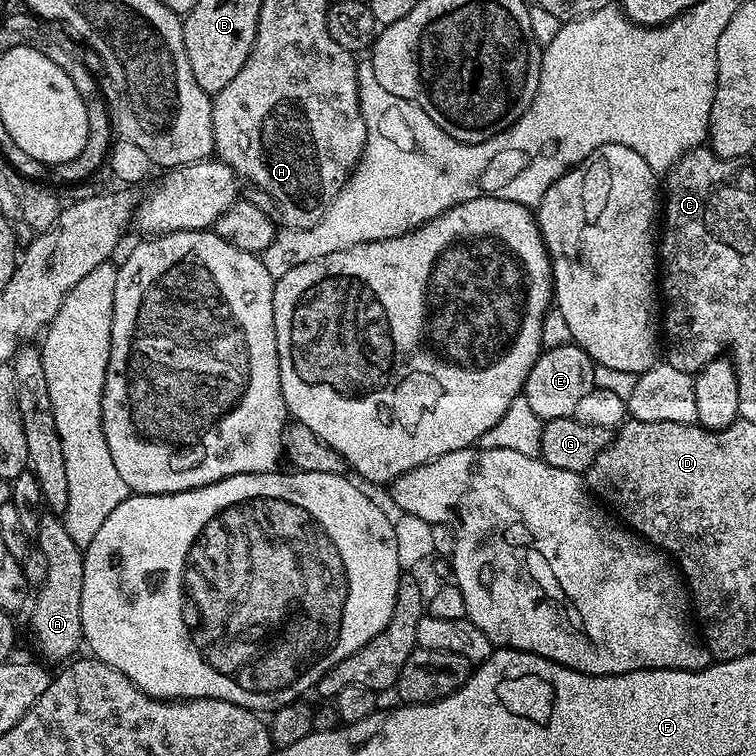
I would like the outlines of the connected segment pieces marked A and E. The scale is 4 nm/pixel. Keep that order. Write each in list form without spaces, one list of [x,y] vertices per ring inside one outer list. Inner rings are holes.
[[[44,514],[40,517],[40,525],[34,537],[35,547],[40,548],[43,557],[46,558],[46,580],[42,582],[35,593],[36,601],[32,604],[32,640],[36,648],[45,656],[43,659],[60,660],[68,662],[77,655],[82,648],[84,631],[82,630],[82,574],[84,573],[84,554],[80,547],[66,534],[66,526],[63,519],[56,514]]]
[[[575,344],[544,348],[534,362],[530,374],[524,383],[523,398],[530,402],[530,410],[538,414],[541,422],[554,418],[566,418],[574,414],[578,402],[585,394],[596,387],[594,372],[596,364]]]

